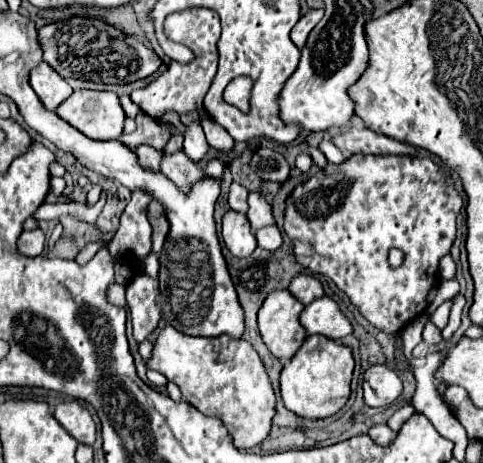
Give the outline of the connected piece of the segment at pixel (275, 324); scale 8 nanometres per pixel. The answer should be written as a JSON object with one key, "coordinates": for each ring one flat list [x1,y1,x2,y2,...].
{"coordinates":[[273,290,267,294,257,314,257,324,263,342,281,362,293,358,303,344,307,332,299,322,299,312,305,306,287,290]]}

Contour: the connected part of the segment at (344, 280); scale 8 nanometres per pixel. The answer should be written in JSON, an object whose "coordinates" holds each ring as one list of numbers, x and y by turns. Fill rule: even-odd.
{"coordinates":[[353,154,341,164,327,162,327,166,323,170,319,170,315,176,311,176,307,182,295,186,295,190,285,200,285,224,283,224,283,230,293,242,293,252,295,252,297,264,301,264,303,268,307,268,307,270,311,270,315,274,331,278,337,284,337,288,349,296,351,304,361,312,361,316,369,324,373,324,377,330,387,332,387,334,397,334,399,330,403,330,407,324,411,324,415,318,419,318,427,310,427,306,429,306,427,296,439,284,439,260,449,254,449,250,453,246,453,240,455,240,455,220,457,220,457,214,459,214,461,206,463,206,463,202,461,202,459,192,453,186,453,178,447,176,445,170,437,162,433,162,429,156],[391,248,399,248,399,250,405,252,405,260,403,260,403,264,399,268,393,268,387,262,387,254,389,254]]}

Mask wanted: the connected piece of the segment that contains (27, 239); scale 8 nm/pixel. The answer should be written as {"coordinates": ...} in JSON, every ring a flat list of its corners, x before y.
{"coordinates":[[37,228,31,232,21,232,19,240,17,240,17,248,23,256,39,256,45,248,45,234]]}

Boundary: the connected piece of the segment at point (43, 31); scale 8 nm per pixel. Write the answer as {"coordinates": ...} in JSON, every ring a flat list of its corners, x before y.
{"coordinates":[[73,16,63,22,45,24,39,28,39,44,43,48,43,60,65,78,121,84,123,76,123,84,127,84,149,76,149,72,161,66,161,58,151,48,99,18]]}

